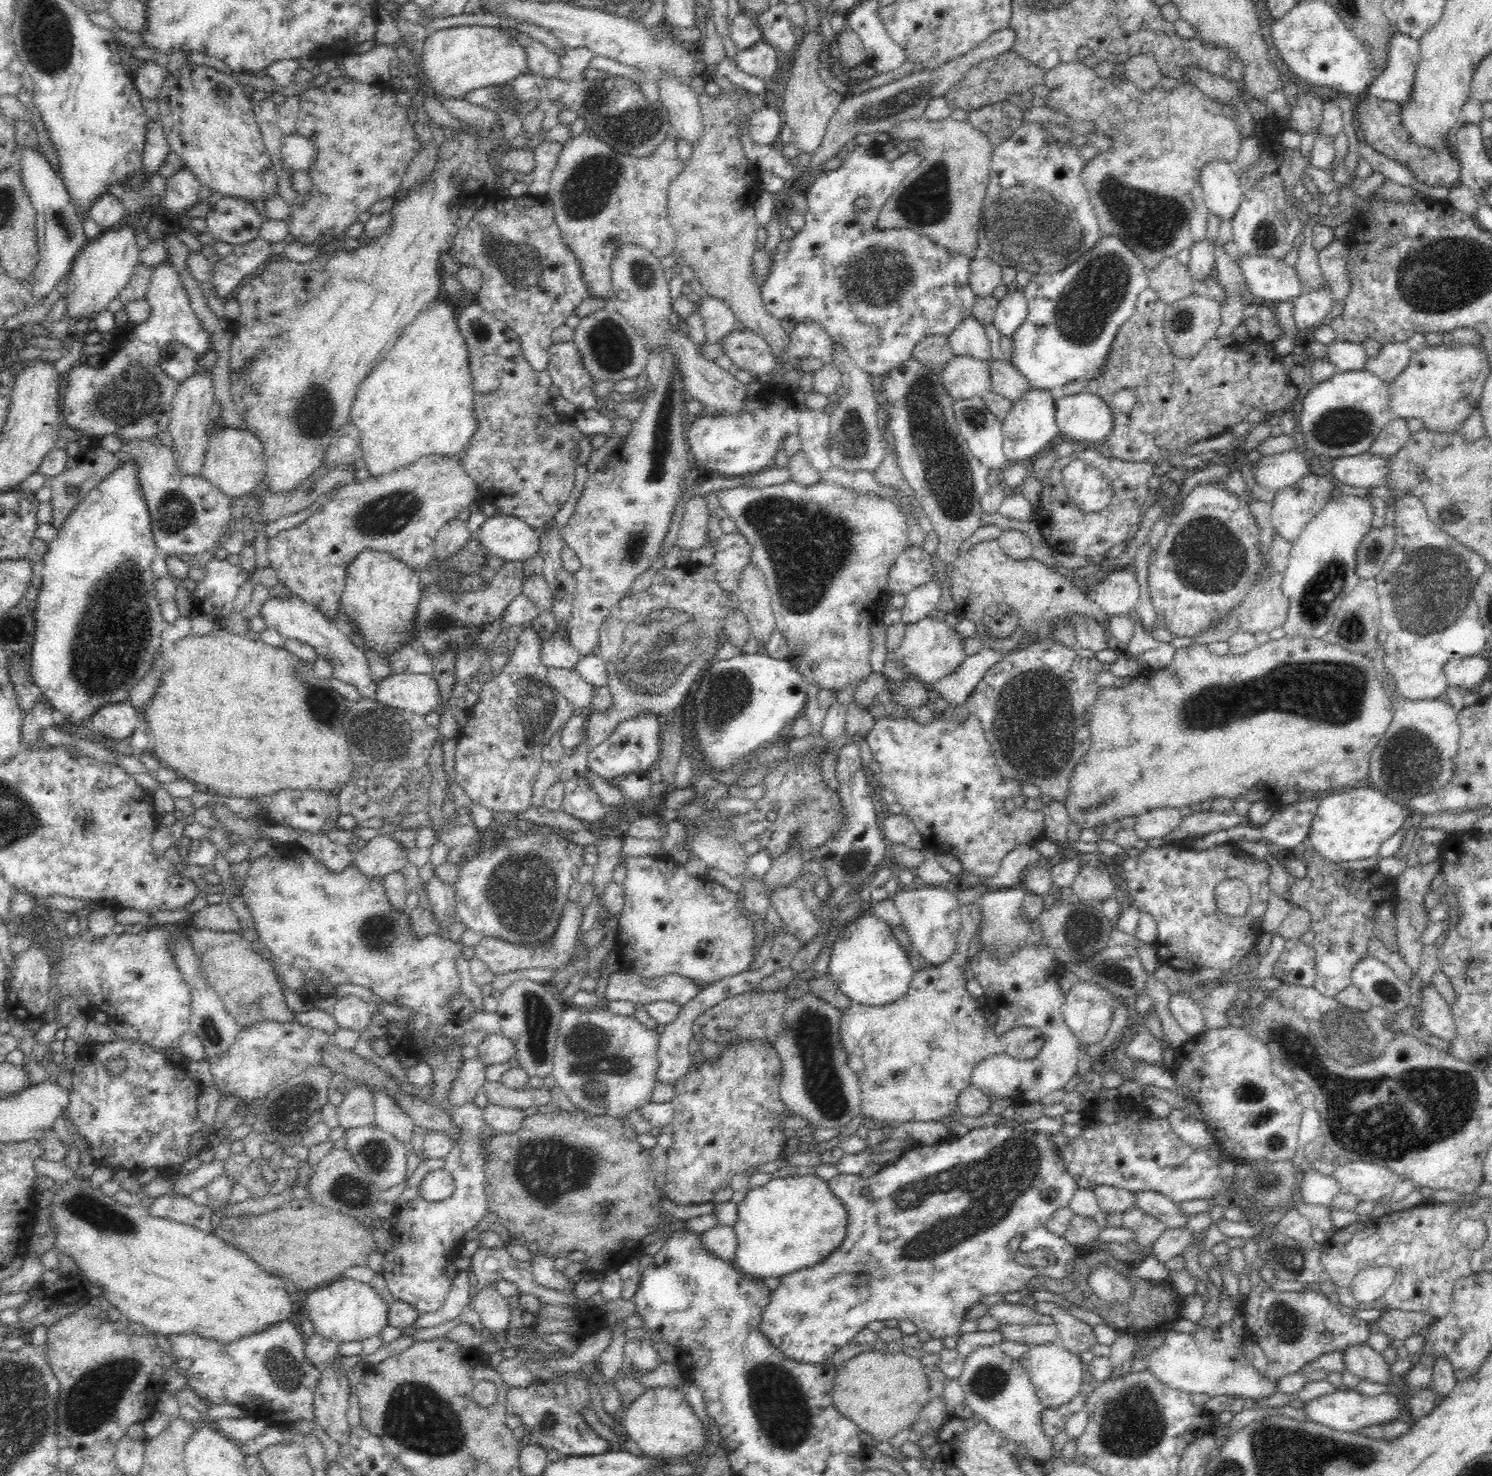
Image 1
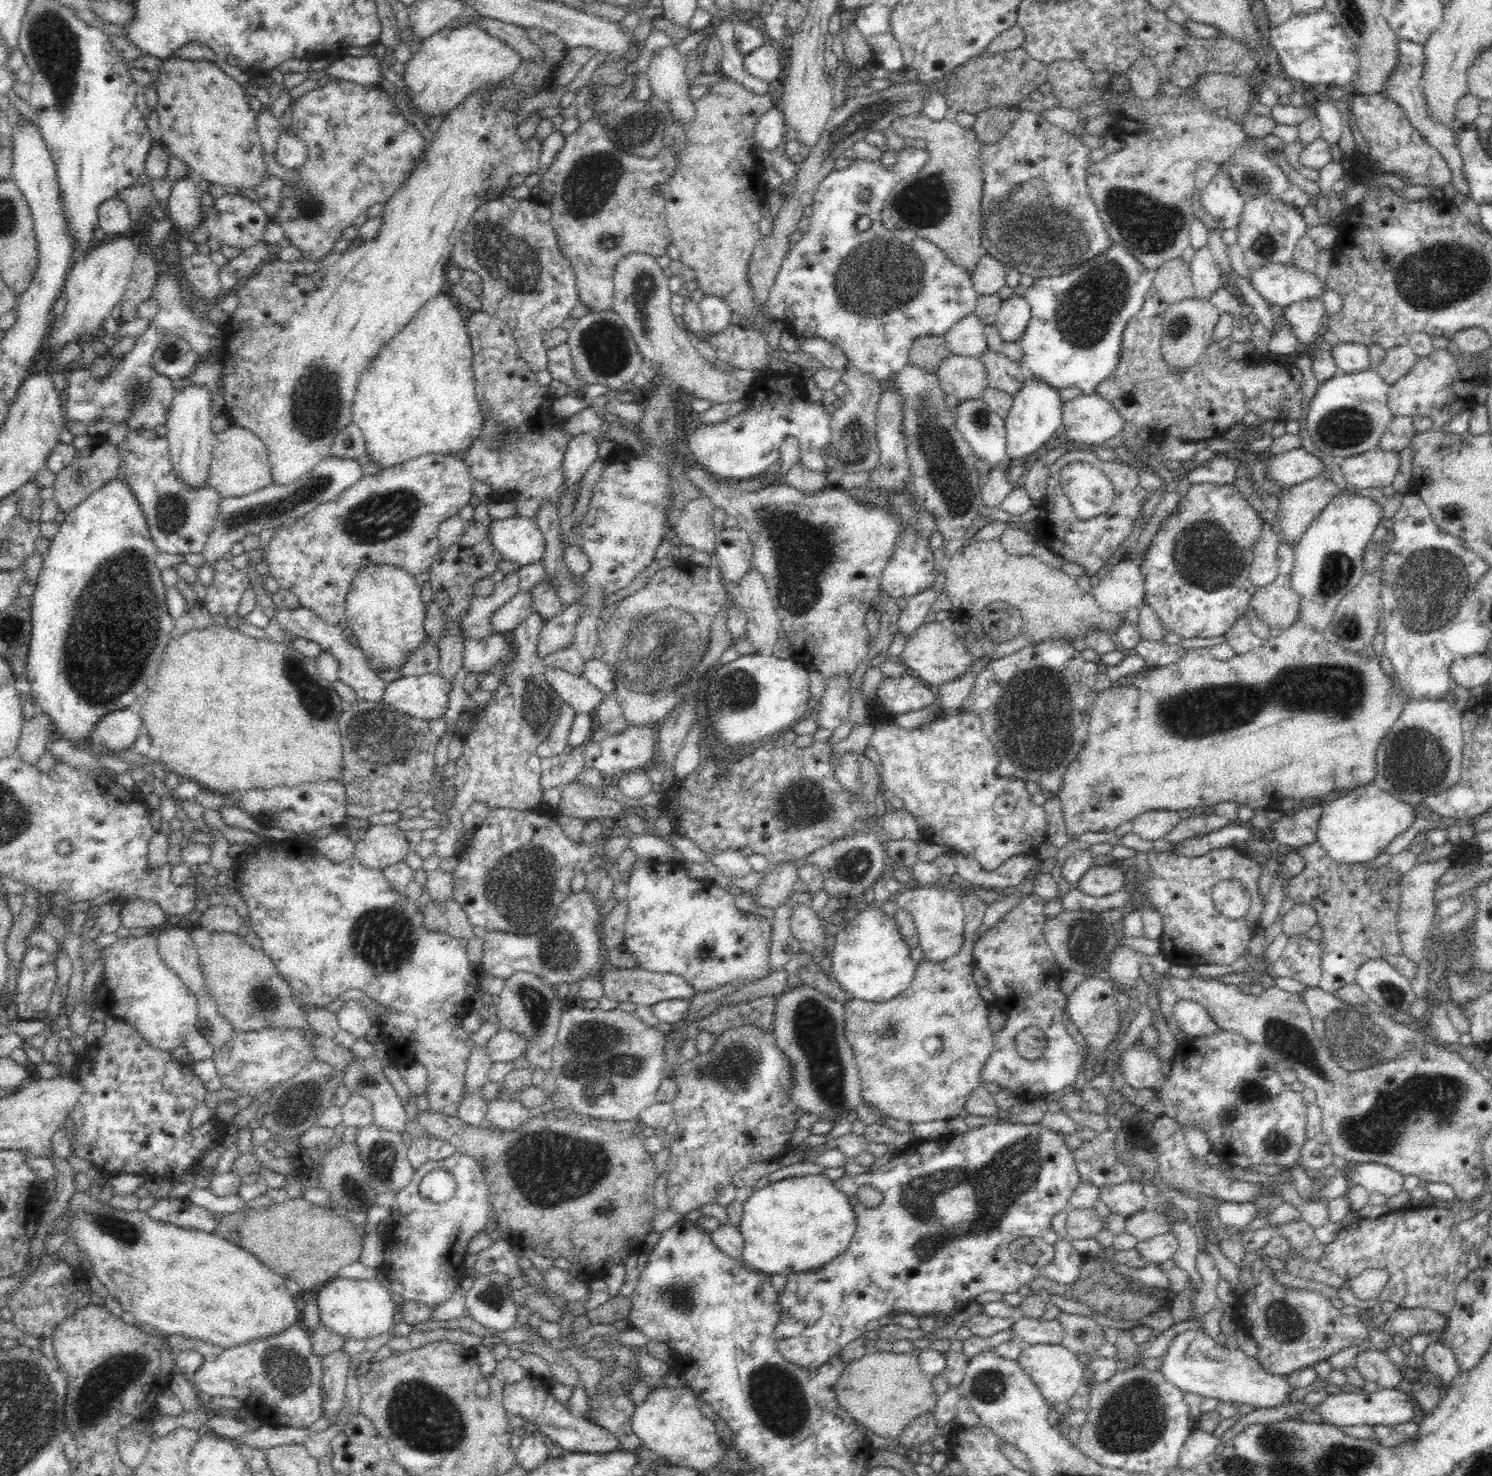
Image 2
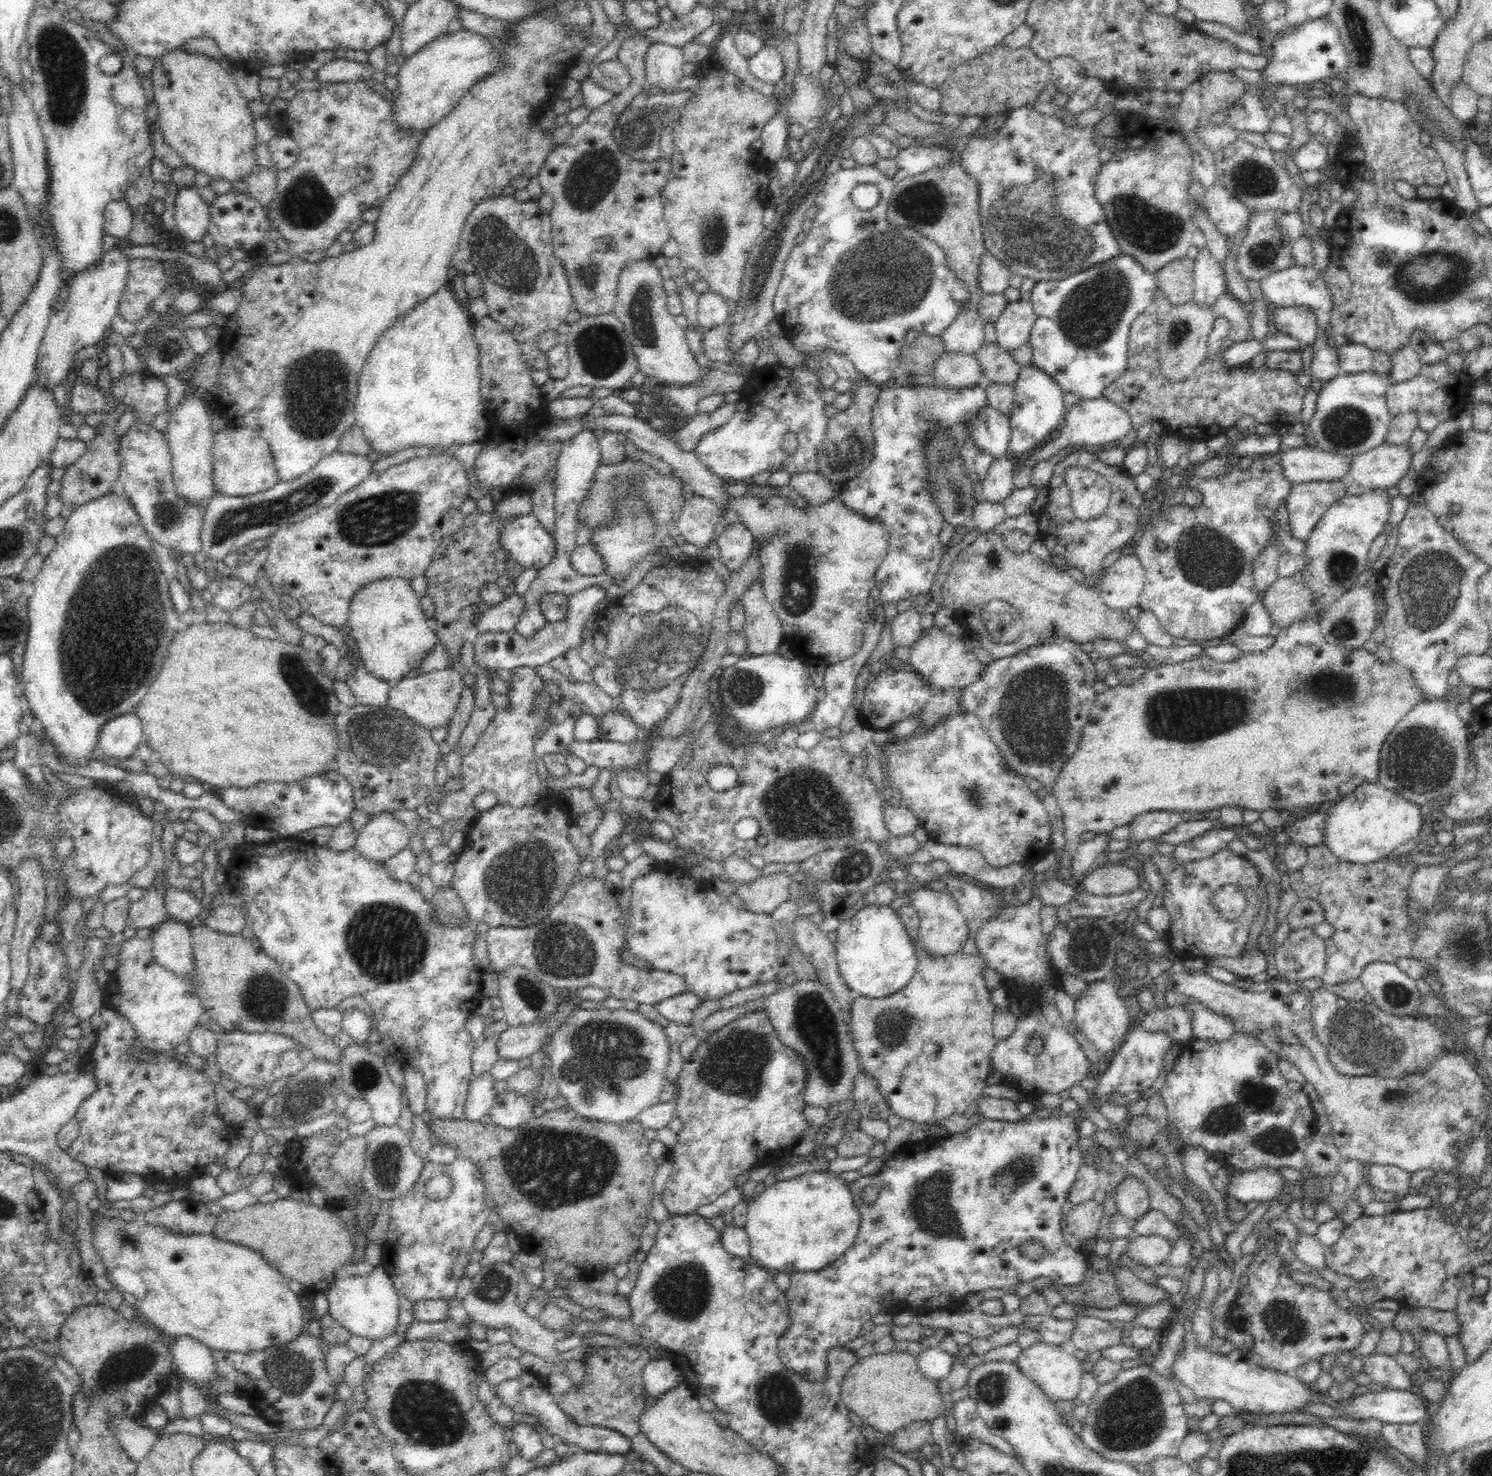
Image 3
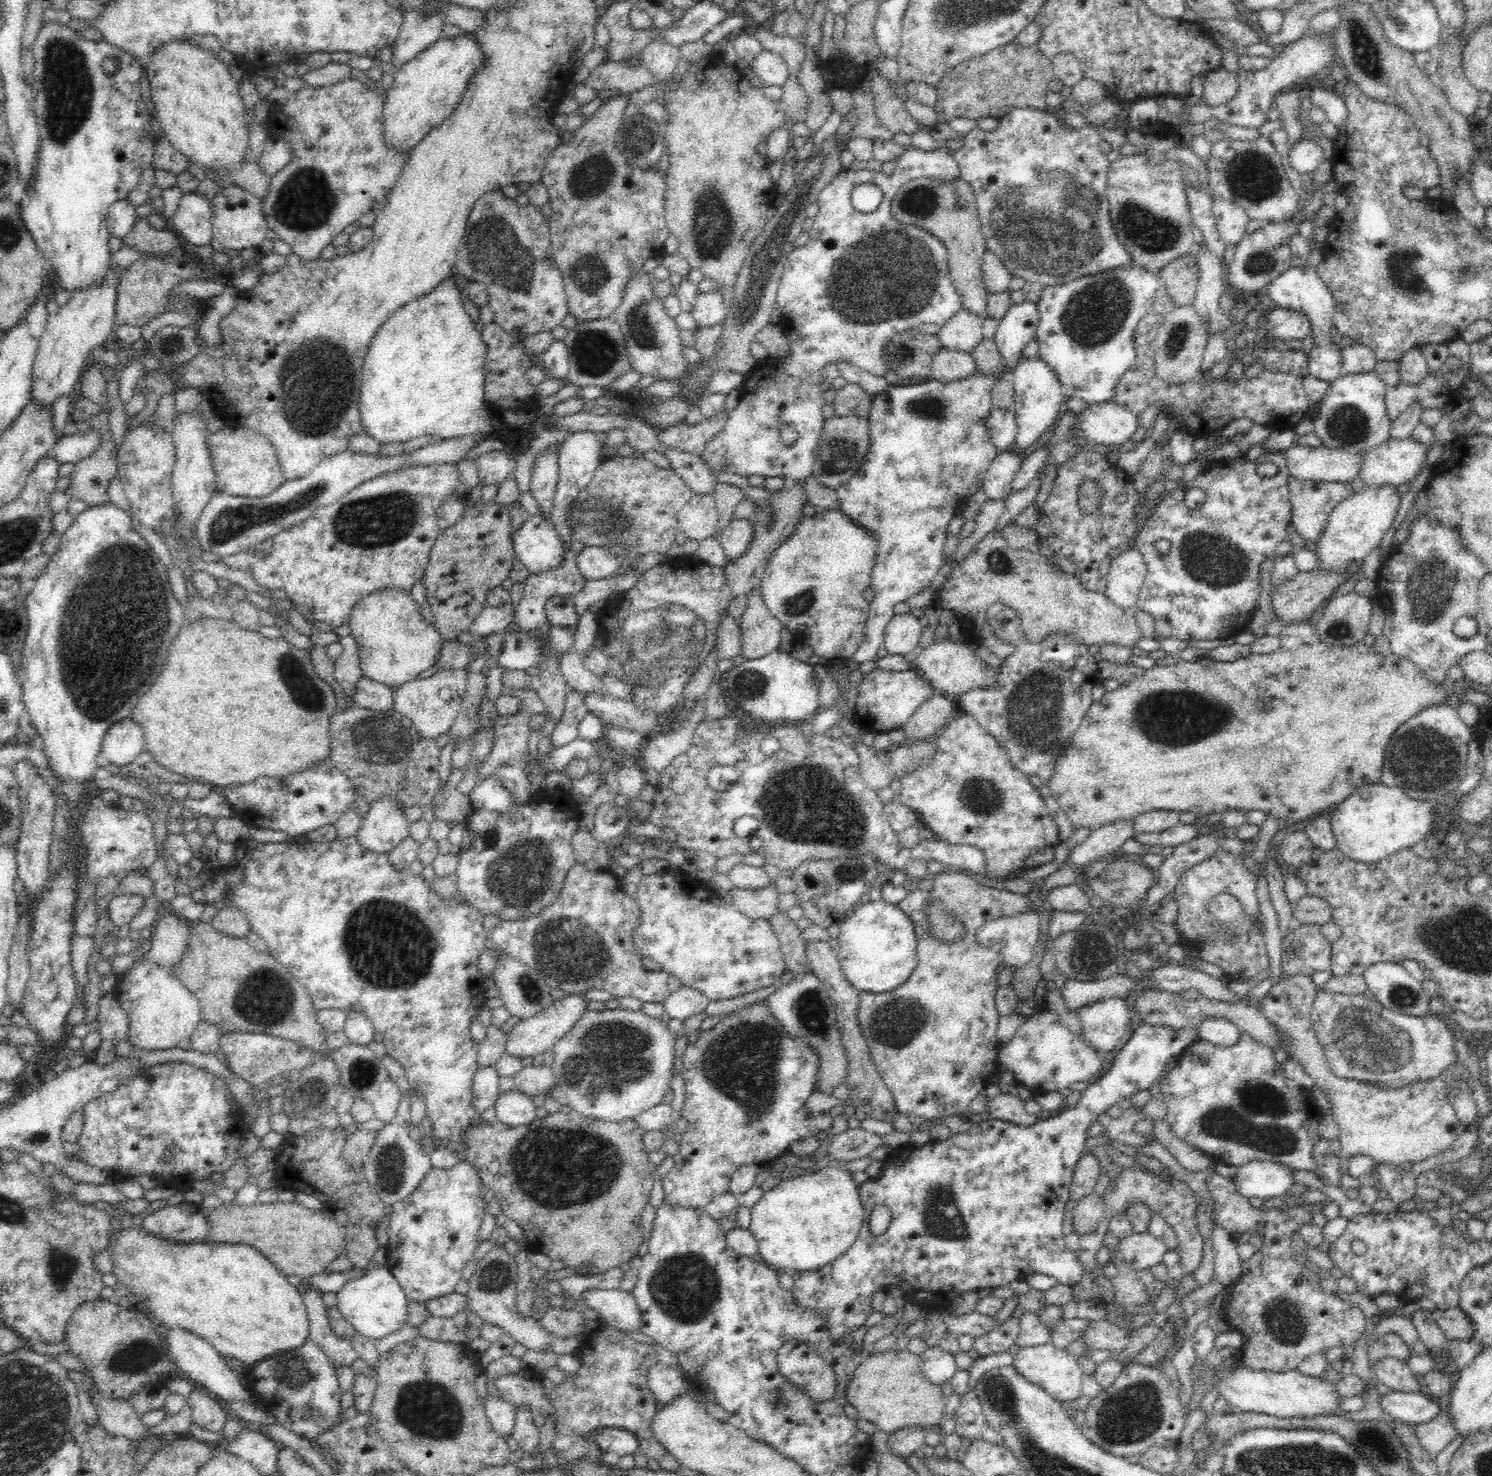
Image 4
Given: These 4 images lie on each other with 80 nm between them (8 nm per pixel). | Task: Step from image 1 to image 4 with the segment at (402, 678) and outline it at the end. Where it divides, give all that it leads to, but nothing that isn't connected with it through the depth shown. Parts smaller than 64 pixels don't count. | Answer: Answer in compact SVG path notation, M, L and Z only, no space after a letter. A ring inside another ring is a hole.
M446 669L432 674L429 678L415 679L396 686L392 694L393 709L407 716L418 732L426 738L438 738L452 728L466 690L467 674L470 670Z

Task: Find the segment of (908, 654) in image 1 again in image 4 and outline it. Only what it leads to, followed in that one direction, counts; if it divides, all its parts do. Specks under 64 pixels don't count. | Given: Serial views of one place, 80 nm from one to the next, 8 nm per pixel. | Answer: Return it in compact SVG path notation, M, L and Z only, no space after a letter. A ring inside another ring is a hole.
M945 638L939 642L933 640L928 646L919 648L912 665L933 689L940 688L946 696L955 700L972 688L984 688L986 684L997 682L996 669L990 668L986 661L974 656L966 644Z

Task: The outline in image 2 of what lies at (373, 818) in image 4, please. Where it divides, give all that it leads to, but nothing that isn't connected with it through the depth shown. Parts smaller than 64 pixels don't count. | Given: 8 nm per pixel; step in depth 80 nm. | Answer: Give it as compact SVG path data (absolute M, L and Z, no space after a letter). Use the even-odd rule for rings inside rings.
M375 825L368 828L355 844L353 857L369 870L380 870L405 860L412 844L396 825Z

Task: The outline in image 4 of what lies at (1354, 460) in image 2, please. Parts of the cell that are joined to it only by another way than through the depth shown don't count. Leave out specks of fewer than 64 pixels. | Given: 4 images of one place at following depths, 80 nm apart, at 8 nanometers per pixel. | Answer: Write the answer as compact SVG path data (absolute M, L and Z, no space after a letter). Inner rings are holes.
M1388 440L1364 454L1359 474L1363 486L1397 486L1413 480L1425 462L1426 444L1406 440Z

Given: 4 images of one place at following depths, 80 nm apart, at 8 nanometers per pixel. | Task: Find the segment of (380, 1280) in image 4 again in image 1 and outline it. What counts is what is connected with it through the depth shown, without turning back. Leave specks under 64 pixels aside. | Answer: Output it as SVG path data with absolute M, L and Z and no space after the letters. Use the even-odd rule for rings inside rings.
M340 1278L329 1286L324 1284L316 1290L306 1292L305 1304L299 1307L296 1314L299 1316L304 1313L314 1325L314 1334L339 1343L362 1341L364 1338L378 1335L378 1332L388 1325L388 1305L384 1300L369 1284L350 1278Z

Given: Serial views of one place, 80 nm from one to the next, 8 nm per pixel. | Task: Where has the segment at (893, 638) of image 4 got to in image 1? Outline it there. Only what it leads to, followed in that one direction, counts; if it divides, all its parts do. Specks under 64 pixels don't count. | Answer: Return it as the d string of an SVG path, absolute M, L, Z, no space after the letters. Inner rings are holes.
M936 576L918 588L905 594L905 603L902 608L901 622L918 622L936 611L940 600L940 585Z

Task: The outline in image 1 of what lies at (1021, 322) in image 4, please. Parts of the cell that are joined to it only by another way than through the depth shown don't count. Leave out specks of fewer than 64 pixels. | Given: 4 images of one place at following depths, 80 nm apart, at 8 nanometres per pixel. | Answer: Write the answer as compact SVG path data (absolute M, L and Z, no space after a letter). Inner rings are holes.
M1017 288L1014 291L1008 291L999 300L995 312L993 324L1004 336L1012 336L1016 332L1016 328L1024 322L1028 314L1027 302L1022 289Z

